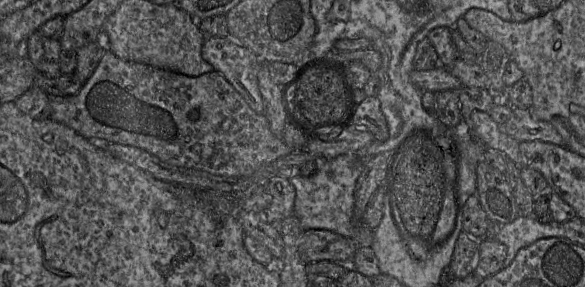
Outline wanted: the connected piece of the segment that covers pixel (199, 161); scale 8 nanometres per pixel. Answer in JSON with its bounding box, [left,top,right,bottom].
[49,49,292,177]

